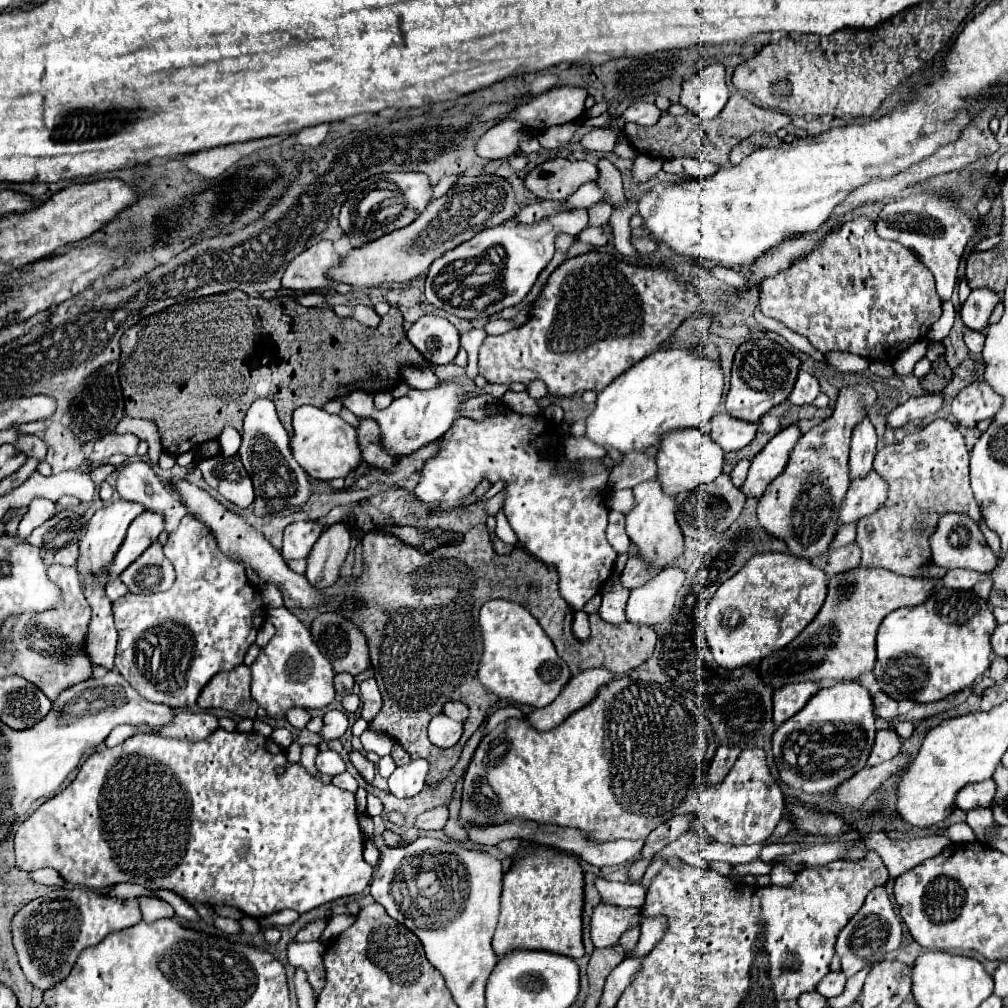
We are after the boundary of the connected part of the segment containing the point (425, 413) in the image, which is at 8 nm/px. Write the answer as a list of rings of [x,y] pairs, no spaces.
[[[441,382],[439,386],[431,390],[419,390],[411,388],[405,396],[395,398],[389,408],[385,410],[373,410],[373,394],[349,394],[349,398],[343,398],[343,406],[347,406],[353,414],[361,418],[373,418],[381,426],[381,436],[385,438],[385,448],[389,448],[389,454],[407,456],[411,450],[417,450],[429,442],[435,442],[441,434],[445,434],[453,422],[461,418],[459,408],[465,402],[467,390],[459,382]]]

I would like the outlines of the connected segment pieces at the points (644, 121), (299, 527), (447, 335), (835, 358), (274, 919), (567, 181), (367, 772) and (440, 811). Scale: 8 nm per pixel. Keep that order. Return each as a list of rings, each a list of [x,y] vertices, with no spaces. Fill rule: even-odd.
[[[635,102],[633,106],[629,106],[625,112],[623,112],[623,120],[625,122],[635,122],[635,124],[641,124],[641,126],[653,126],[657,120],[659,120],[661,112],[657,110],[655,104],[647,104],[647,102]]]
[[[307,520],[307,522],[293,522],[285,528],[285,538],[283,538],[283,548],[281,554],[285,562],[299,560],[307,556],[307,552],[313,548],[321,534],[321,524]]]
[[[421,316],[407,330],[407,338],[435,366],[449,364],[459,352],[459,330],[441,316]]]
[[[825,354],[825,356],[827,356],[827,362],[841,372],[853,372],[853,374],[861,372],[863,374],[869,368],[869,362],[865,358],[857,358],[853,354]]]
[[[281,910],[281,912],[277,912],[277,914],[271,914],[269,918],[265,918],[263,922],[267,922],[267,926],[287,926],[287,924],[293,924],[295,920],[299,920],[299,912],[293,912],[293,910]]]
[[[555,158],[539,164],[525,178],[525,186],[539,200],[567,200],[579,186],[599,180],[597,164],[589,160]]]
[[[353,750],[349,756],[351,756],[351,764],[357,768],[357,772],[359,772],[367,782],[371,782],[373,776],[375,776],[375,764],[369,762],[363,754],[359,754],[359,752],[355,752],[355,750]]]
[[[445,804],[437,806],[437,808],[431,808],[427,812],[423,812],[423,816],[417,818],[417,828],[423,828],[423,830],[441,830],[445,826],[445,822],[449,820],[449,810]]]

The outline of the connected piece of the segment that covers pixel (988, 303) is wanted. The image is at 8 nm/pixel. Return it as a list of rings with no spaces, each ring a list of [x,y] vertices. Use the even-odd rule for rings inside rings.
[[[973,290],[961,308],[961,318],[969,330],[985,332],[989,326],[989,316],[999,302],[999,296],[991,290]]]

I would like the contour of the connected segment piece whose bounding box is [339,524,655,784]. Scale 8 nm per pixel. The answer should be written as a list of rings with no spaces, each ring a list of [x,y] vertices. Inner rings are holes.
[[[483,524],[471,528],[461,544],[441,544],[435,550],[427,552],[423,548],[415,548],[409,544],[403,544],[399,538],[383,532],[369,532],[361,540],[363,544],[363,572],[359,578],[353,578],[345,584],[345,600],[353,600],[353,604],[359,604],[357,608],[339,604],[339,608],[347,614],[347,618],[361,626],[361,632],[367,638],[369,644],[369,656],[373,658],[373,670],[375,680],[383,696],[383,708],[381,712],[369,722],[371,730],[383,732],[391,738],[395,738],[409,754],[411,758],[425,758],[431,764],[429,772],[429,784],[441,780],[447,776],[447,772],[453,768],[453,764],[461,756],[463,744],[471,738],[471,734],[481,726],[481,722],[487,716],[487,710],[497,702],[493,694],[485,694],[481,686],[477,686],[477,658],[481,654],[481,634],[477,626],[477,614],[485,600],[493,598],[505,598],[513,600],[525,608],[529,608],[535,616],[535,620],[543,626],[545,634],[551,638],[557,650],[561,650],[561,658],[567,662],[573,676],[577,676],[581,670],[587,668],[599,668],[607,666],[615,674],[629,672],[643,664],[655,648],[655,630],[633,626],[631,622],[623,624],[610,624],[602,620],[598,613],[590,615],[591,634],[585,641],[575,638],[572,630],[574,611],[569,604],[561,598],[557,582],[559,576],[553,568],[545,566],[537,558],[533,558],[523,548],[515,548],[509,556],[499,556],[489,540],[487,528]],[[449,700],[467,702],[469,706],[469,718],[463,724],[461,740],[453,748],[437,748],[431,746],[427,738],[427,726],[433,716],[443,712],[443,706]]]

